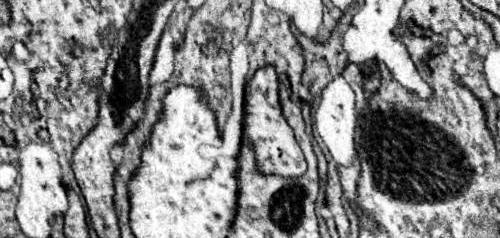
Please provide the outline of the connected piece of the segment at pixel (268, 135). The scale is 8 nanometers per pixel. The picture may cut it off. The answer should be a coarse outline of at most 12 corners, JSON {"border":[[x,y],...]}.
{"border":[[272,64],[244,92],[242,142],[260,174],[300,178]]}

